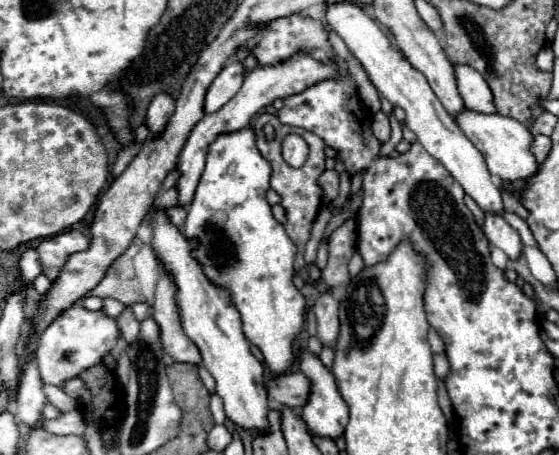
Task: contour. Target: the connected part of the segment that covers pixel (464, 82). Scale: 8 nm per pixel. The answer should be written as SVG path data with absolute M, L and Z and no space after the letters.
M454 64L454 76L456 76L458 92L470 110L476 110L482 114L496 112L492 102L492 90L478 70L466 64Z

